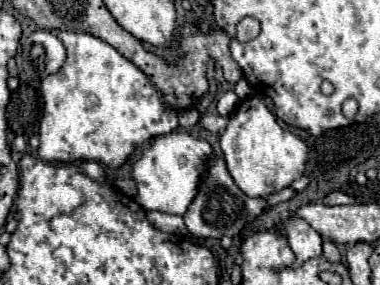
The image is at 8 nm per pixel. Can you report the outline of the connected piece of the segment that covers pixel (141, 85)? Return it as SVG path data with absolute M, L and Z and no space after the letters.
M58 31L58 39L66 47L66 63L62 69L42 81L42 99L44 99L44 115L40 121L40 147L38 155L44 161L78 161L78 159L94 159L102 161L108 167L118 167L126 161L126 157L142 143L150 141L156 135L170 133L178 127L178 115L174 109L168 109L156 87L148 81L148 77L126 57L122 57L114 47L106 41L88 35L88 33L72 33Z

